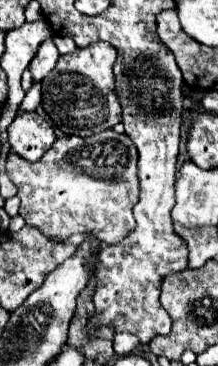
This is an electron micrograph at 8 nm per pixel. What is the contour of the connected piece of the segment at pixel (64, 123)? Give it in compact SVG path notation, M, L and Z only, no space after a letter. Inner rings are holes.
M92 43L84 49L78 49L76 53L70 55L60 55L56 67L52 73L48 73L42 79L42 107L48 113L48 117L54 121L54 125L64 133L64 135L80 135L80 137L90 137L92 133L100 133L106 129L112 129L122 121L122 105L116 95L116 77L114 77L114 63L116 63L118 51L110 43Z

